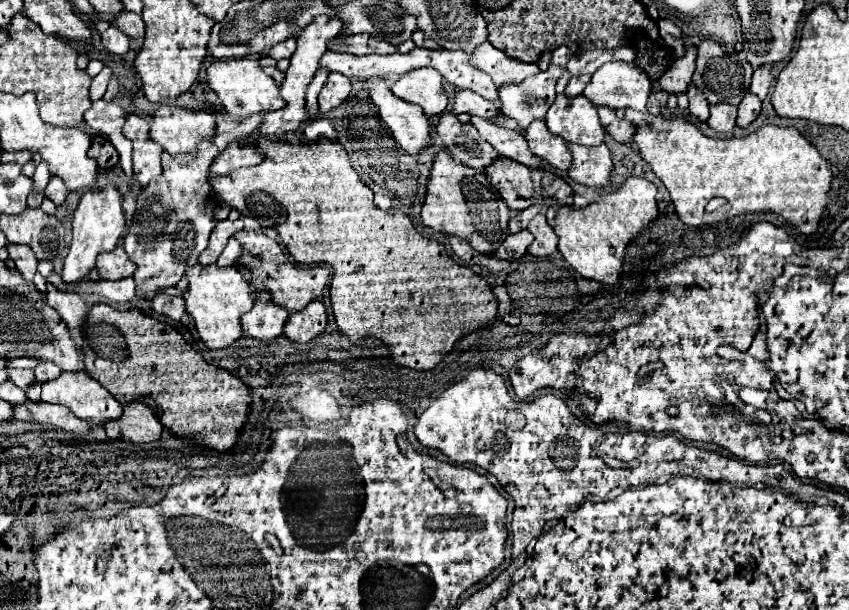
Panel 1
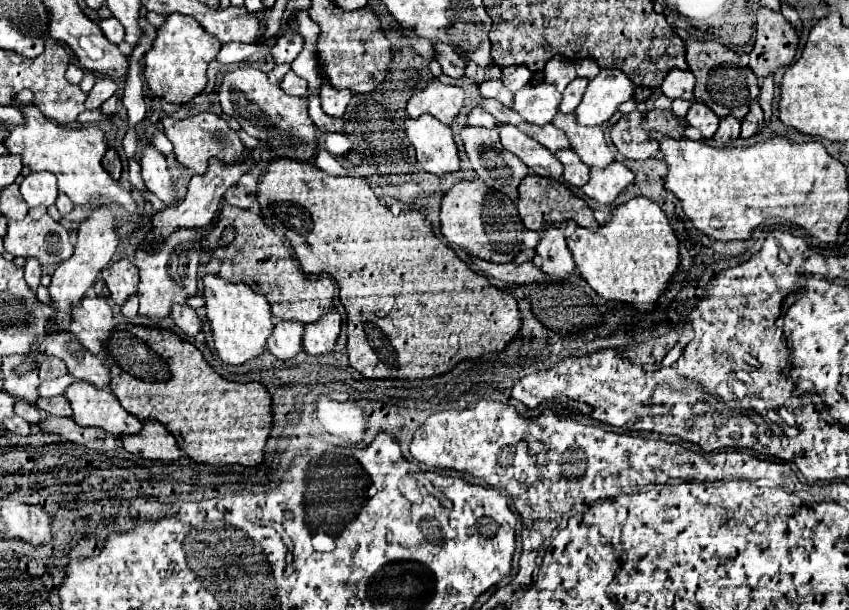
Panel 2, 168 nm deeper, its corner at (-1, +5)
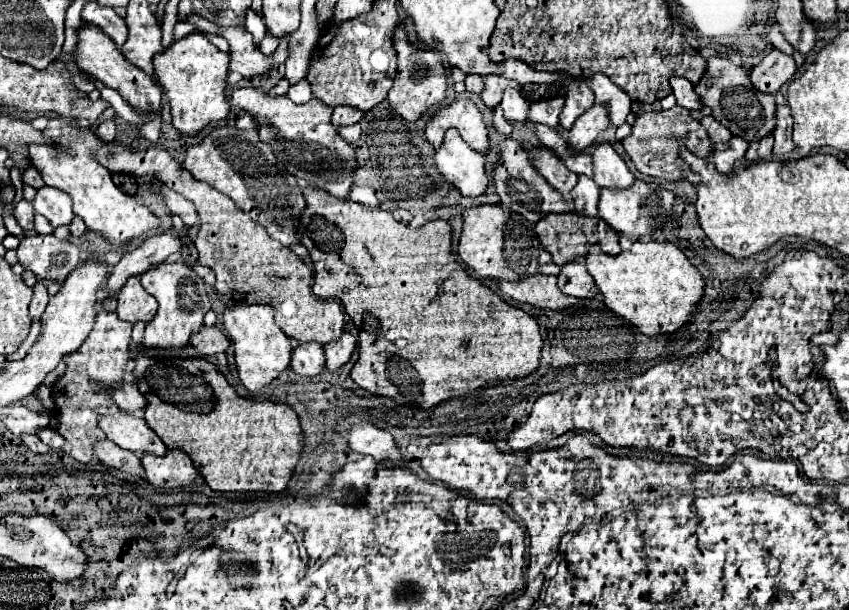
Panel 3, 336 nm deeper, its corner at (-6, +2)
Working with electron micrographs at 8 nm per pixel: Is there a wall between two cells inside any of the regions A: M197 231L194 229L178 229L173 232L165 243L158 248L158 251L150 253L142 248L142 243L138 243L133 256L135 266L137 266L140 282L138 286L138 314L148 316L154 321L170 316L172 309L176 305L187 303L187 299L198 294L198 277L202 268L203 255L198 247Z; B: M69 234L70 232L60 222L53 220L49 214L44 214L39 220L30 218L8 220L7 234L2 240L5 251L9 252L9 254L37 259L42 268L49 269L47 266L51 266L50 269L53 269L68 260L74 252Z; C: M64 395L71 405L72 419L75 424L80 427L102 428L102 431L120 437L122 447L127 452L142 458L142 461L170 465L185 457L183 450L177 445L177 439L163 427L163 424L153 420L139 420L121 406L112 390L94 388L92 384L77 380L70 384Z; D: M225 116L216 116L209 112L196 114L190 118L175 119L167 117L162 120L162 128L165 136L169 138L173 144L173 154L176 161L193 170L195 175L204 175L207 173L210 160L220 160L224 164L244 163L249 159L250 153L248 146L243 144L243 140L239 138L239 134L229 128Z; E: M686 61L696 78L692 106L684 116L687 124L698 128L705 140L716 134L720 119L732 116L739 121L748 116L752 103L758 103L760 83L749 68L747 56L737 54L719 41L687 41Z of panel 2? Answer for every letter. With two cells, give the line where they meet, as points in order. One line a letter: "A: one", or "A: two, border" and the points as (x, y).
A: one
B: one
C: two, border (143, 421), (141, 429), (135, 434), (125, 434), (120, 437)
D: one
E: two, border (694, 101), (704, 103), (719, 119)

